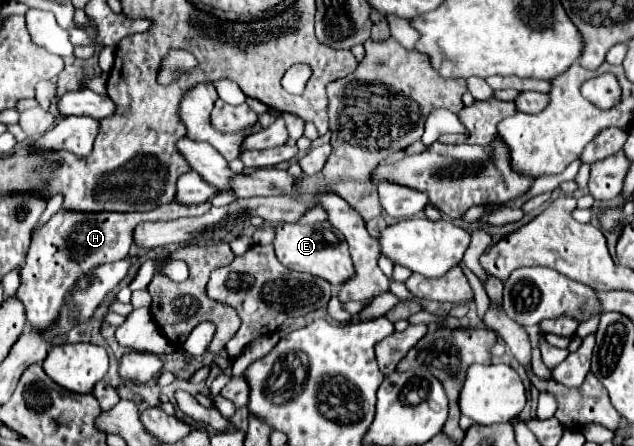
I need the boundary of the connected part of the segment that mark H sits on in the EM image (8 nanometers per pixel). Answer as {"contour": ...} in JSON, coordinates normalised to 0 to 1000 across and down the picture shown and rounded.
{"contour":[[[263,455],[229,478],[87,478],[80,496],[52,518],[43,581],[33,599],[33,643],[27,652],[39,684],[43,720],[52,738],[74,738],[93,706],[106,648],[121,630],[125,617],[159,590],[178,590],[203,567],[210,513],[222,496],[273,496],[285,487],[320,482],[333,469],[333,455],[304,464]]]}

